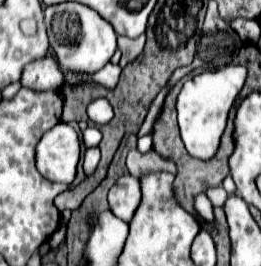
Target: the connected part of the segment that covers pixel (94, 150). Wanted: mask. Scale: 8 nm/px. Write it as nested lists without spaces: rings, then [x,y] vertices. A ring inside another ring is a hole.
[[[91,147],[91,149],[85,151],[85,157],[83,157],[83,169],[85,169],[87,175],[91,175],[91,173],[95,171],[95,167],[97,167],[97,163],[99,163],[99,157],[101,157],[99,147]]]

